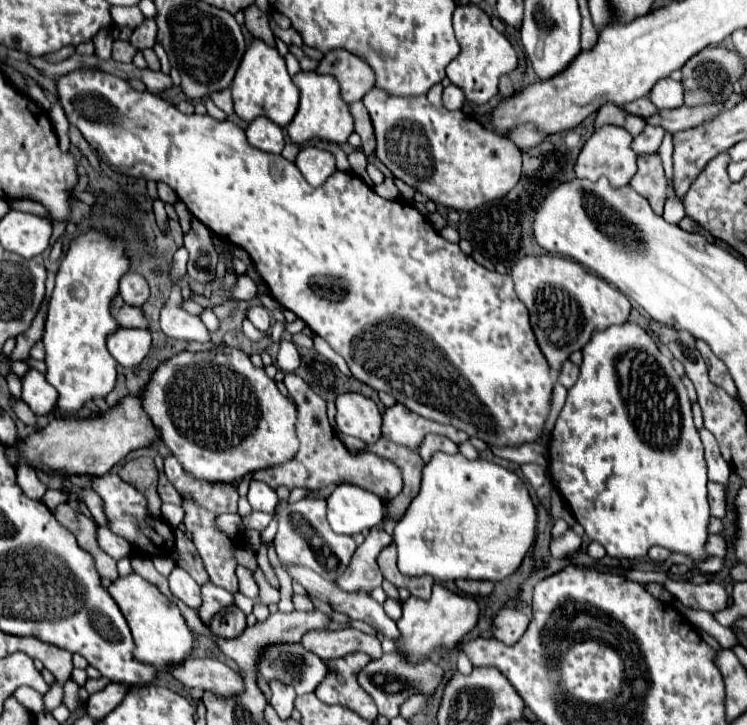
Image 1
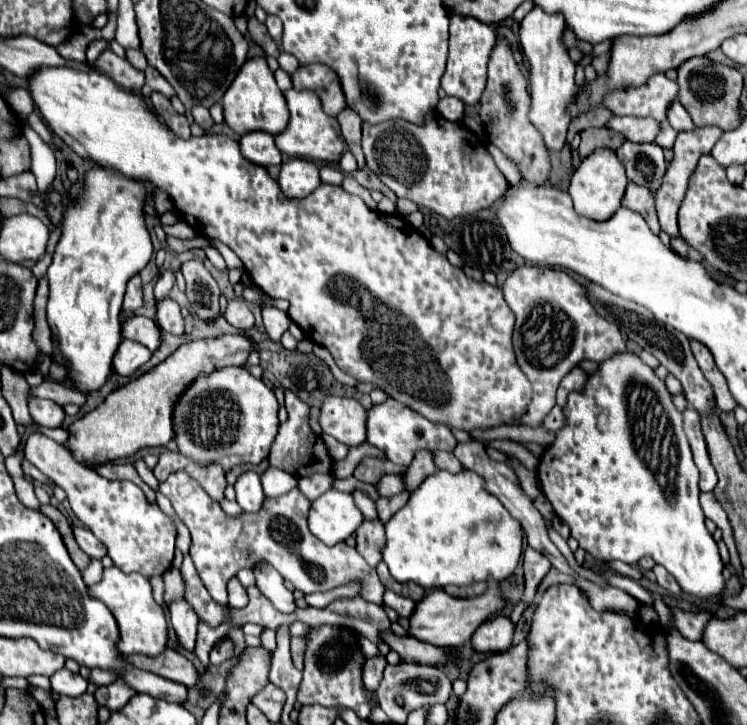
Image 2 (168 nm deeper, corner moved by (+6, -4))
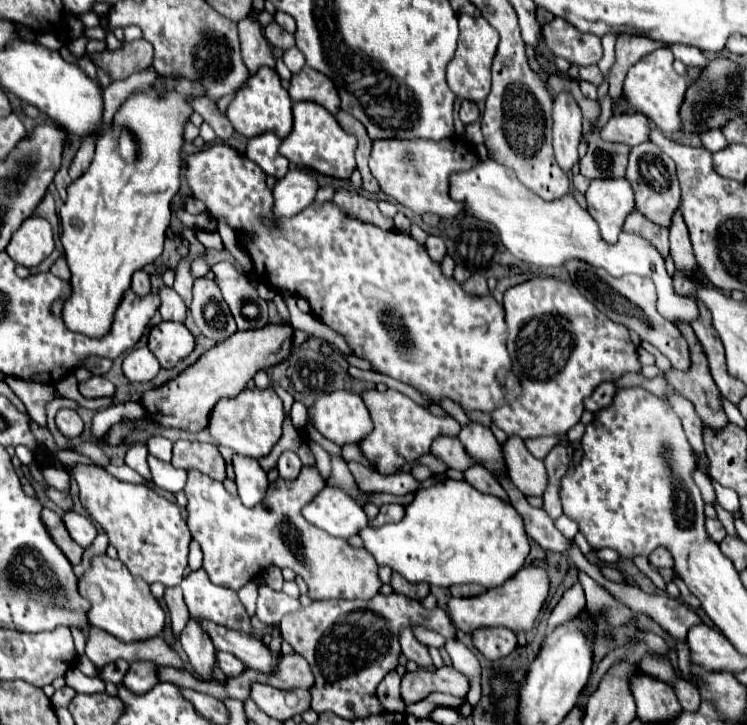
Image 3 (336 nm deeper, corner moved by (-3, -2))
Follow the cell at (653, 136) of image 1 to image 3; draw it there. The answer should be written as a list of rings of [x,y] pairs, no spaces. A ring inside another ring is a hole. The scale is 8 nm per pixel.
[[[647,141],[647,143],[635,145],[631,149],[627,179],[631,181],[633,191],[635,191],[635,207],[643,215],[647,215],[651,221],[655,221],[663,227],[669,227],[671,215],[677,209],[679,199],[681,199],[681,187],[679,187],[679,181],[677,181],[677,175],[675,175],[675,163],[665,153],[661,153],[661,149],[657,145]],[[645,173],[651,175],[651,179],[647,179]]]

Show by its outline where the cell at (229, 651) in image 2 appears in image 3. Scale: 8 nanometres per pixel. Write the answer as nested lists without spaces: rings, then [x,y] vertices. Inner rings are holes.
[[[217,653],[217,661],[227,677],[237,677],[245,667],[243,661],[239,661],[239,657],[235,657],[231,653]]]

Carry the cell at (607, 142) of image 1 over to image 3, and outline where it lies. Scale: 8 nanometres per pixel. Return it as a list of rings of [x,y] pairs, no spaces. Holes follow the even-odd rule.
[[[595,179],[591,181],[587,193],[587,209],[591,217],[597,221],[601,237],[607,243],[615,243],[627,213],[635,207],[635,197],[631,183],[621,179]]]

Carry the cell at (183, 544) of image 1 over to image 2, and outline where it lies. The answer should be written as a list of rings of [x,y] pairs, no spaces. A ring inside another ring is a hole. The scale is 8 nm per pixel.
[[[170,569],[162,575],[164,579],[164,603],[170,605],[172,601],[180,599],[182,597],[182,591],[184,591],[184,583],[182,583],[182,577],[180,577],[180,571],[178,569]]]

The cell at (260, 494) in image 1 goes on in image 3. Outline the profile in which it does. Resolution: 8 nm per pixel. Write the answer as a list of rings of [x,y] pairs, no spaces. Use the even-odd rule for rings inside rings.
[[[233,457],[233,467],[235,467],[235,483],[239,485],[239,497],[245,507],[255,507],[259,501],[263,501],[269,481],[267,473],[259,467],[257,459],[251,457]]]

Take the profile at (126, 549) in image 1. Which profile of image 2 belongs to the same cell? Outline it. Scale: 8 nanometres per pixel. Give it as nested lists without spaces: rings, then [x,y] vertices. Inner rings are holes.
[[[72,527],[72,529],[74,529],[74,539],[78,547],[86,555],[90,555],[92,559],[102,559],[106,555],[106,547],[102,547],[102,543],[86,527]]]

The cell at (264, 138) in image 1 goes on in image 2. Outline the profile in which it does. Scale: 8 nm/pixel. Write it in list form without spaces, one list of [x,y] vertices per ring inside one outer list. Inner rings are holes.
[[[262,131],[246,133],[240,139],[240,149],[244,159],[248,159],[254,165],[270,167],[282,163],[282,153],[274,145],[274,137],[270,133],[262,133]]]

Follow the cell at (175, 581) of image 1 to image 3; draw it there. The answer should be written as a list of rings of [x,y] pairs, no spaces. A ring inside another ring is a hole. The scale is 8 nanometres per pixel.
[[[189,619],[183,633],[179,635],[179,641],[181,641],[189,661],[197,669],[197,673],[201,673],[201,677],[207,679],[209,671],[213,667],[213,661],[215,661],[215,647],[211,645],[211,637],[207,637],[207,633],[203,633],[203,627],[195,619]]]

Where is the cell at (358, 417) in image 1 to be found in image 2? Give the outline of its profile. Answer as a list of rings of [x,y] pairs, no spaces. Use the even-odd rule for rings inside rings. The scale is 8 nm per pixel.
[[[328,395],[322,401],[318,423],[324,433],[348,447],[366,441],[366,409],[352,397]]]

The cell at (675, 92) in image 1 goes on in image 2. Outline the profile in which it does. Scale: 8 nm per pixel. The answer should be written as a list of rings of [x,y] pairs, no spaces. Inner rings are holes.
[[[674,101],[674,107],[670,107],[670,125],[676,129],[676,131],[692,131],[696,125],[692,123],[690,115],[686,113],[686,109]]]

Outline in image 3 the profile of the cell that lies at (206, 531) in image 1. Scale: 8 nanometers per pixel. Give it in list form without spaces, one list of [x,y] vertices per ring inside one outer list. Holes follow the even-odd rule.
[[[303,467],[297,479],[277,479],[269,485],[265,499],[255,507],[245,507],[237,497],[231,497],[223,483],[199,473],[197,469],[187,471],[187,483],[185,483],[185,497],[187,497],[187,525],[191,529],[193,539],[201,543],[203,549],[203,567],[209,575],[209,579],[215,585],[227,585],[227,589],[239,591],[245,583],[249,583],[255,575],[259,575],[269,565],[277,567],[289,567],[309,587],[311,599],[369,599],[379,595],[379,589],[383,587],[383,581],[379,579],[379,565],[375,565],[375,559],[371,559],[371,553],[365,549],[351,547],[345,539],[331,537],[311,525],[303,515],[301,509],[311,503],[311,499],[325,487],[325,479],[317,471],[317,467]]]

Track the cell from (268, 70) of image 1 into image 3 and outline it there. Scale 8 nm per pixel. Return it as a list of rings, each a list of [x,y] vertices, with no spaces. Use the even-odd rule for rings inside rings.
[[[261,67],[257,73],[253,73],[245,87],[241,87],[235,93],[235,99],[231,101],[229,109],[227,109],[227,117],[233,123],[235,131],[239,131],[245,137],[255,137],[261,133],[275,133],[281,139],[285,139],[291,133],[293,127],[293,115],[291,115],[291,97],[289,93],[281,87],[281,79],[275,73],[275,69],[271,67]]]

